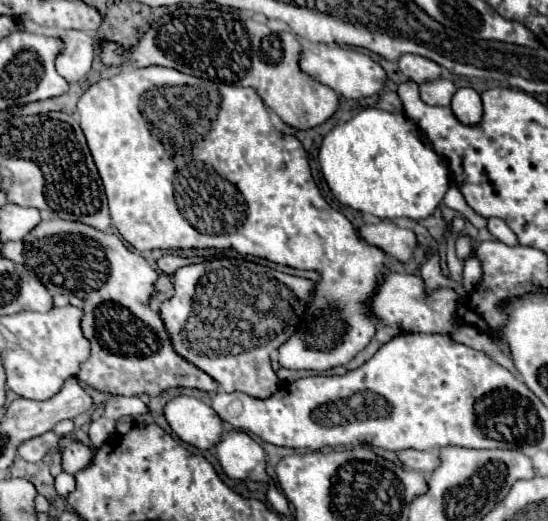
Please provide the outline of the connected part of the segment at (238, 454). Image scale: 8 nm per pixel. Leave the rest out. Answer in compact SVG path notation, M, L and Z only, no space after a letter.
M230 432L218 444L218 460L232 480L272 482L266 472L266 452L246 432Z

